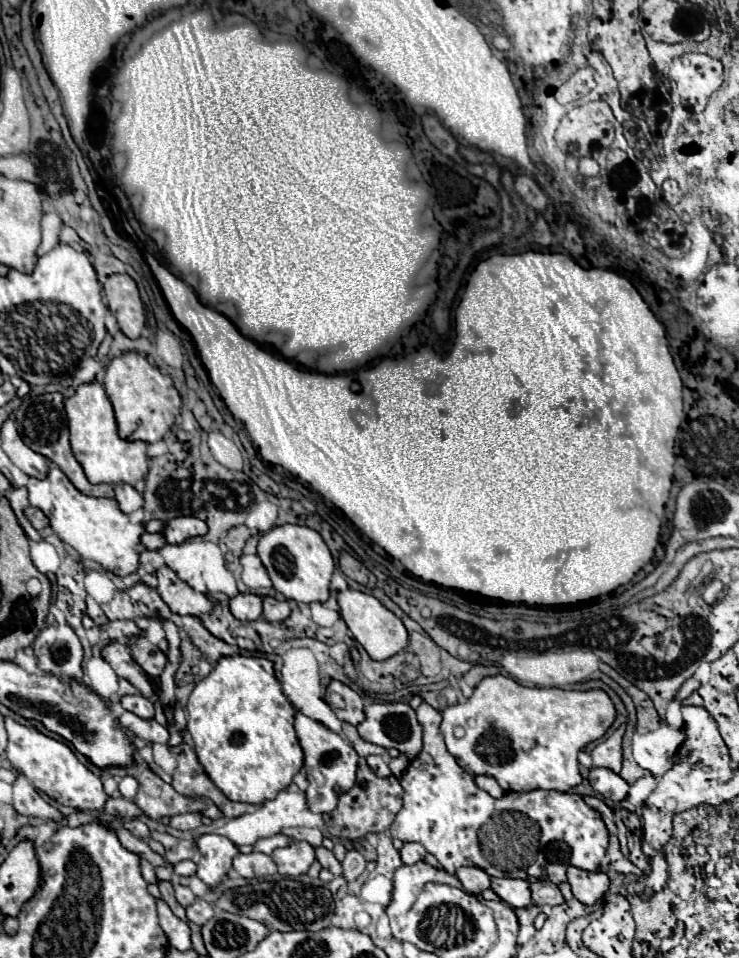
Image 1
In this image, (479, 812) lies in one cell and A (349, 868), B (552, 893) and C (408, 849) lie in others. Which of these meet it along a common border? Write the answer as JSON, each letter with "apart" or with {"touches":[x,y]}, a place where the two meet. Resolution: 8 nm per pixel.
{"A":"apart","B":{"touches":[547,879]},"C":{"touches":[420,843]}}

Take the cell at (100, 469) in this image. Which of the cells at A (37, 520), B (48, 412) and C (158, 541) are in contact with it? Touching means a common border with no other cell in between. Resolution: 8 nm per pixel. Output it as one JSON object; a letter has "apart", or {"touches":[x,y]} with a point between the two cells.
{"A":"apart","B":{"touches":[74,454]},"C":"apart"}

